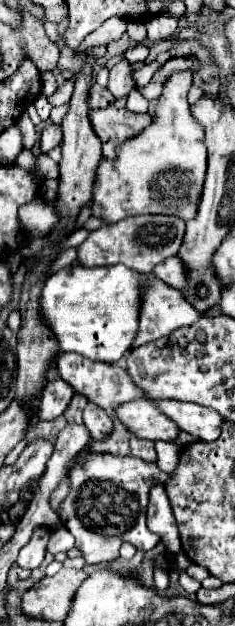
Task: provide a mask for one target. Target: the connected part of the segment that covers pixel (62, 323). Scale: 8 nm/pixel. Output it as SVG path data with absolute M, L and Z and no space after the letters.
M180 255L168 257L148 275L132 271L126 265L92 269L70 265L46 279L40 297L40 311L48 327L54 331L62 351L76 351L92 361L116 363L130 351L134 337L138 335L140 305L144 289L148 287L148 279L152 277L182 293L188 287L188 267Z

